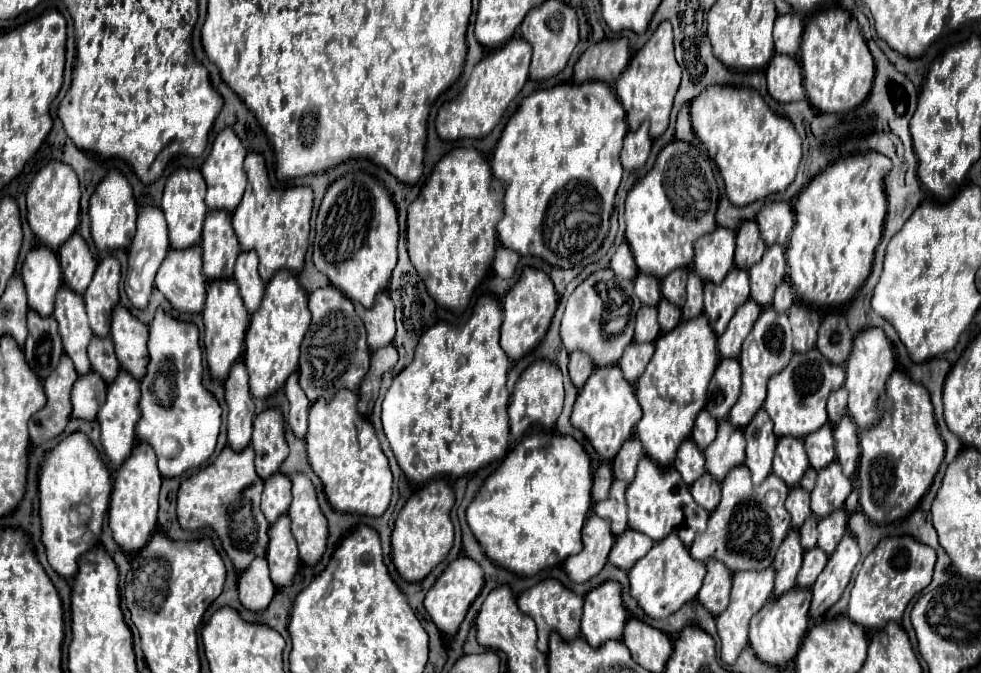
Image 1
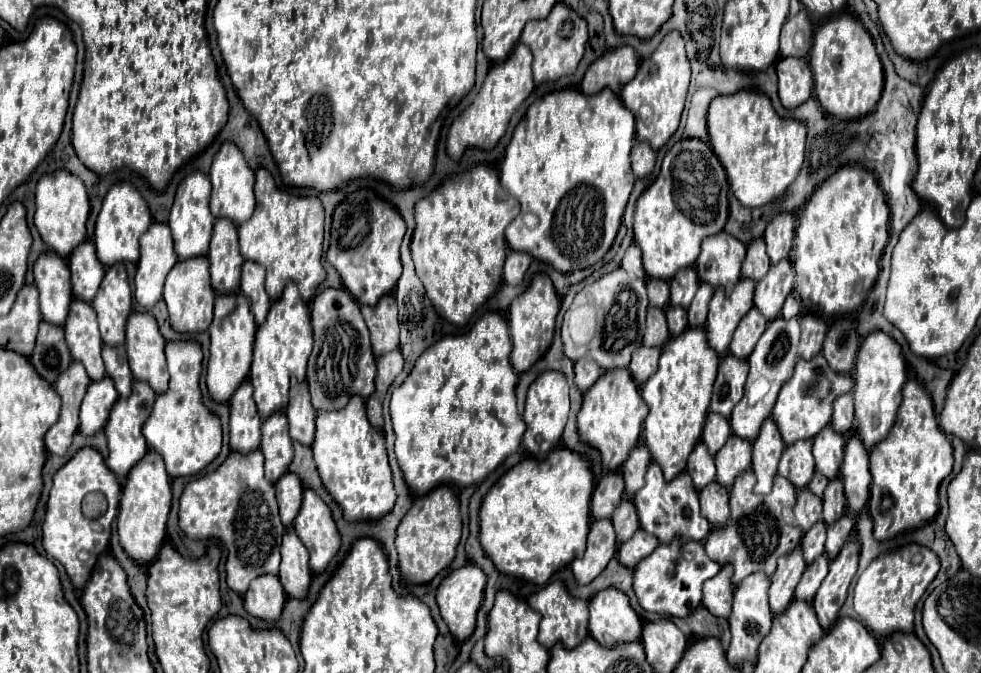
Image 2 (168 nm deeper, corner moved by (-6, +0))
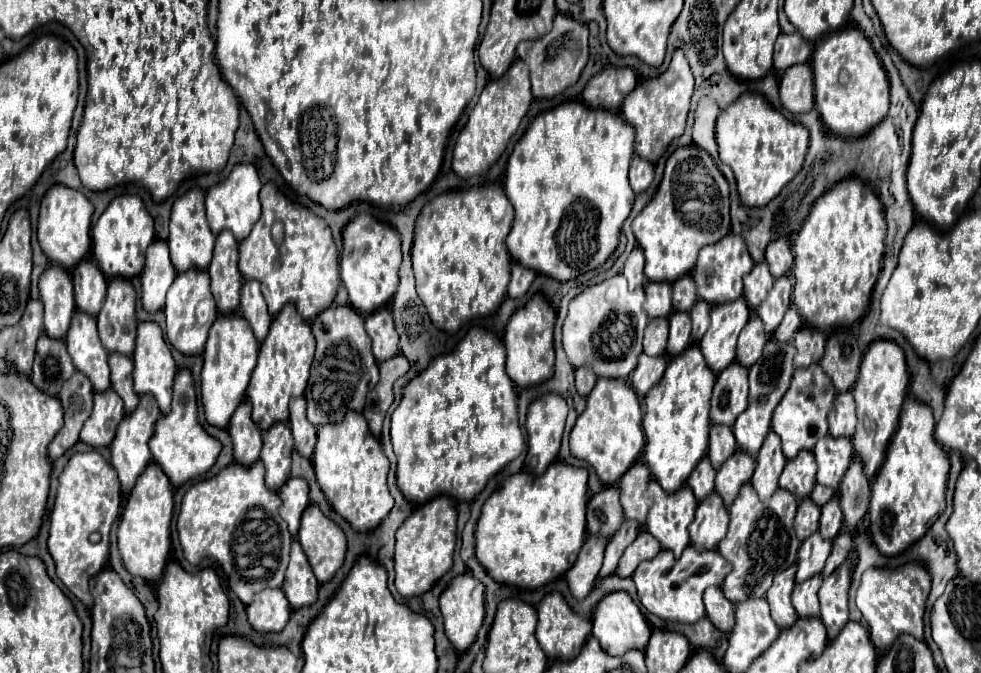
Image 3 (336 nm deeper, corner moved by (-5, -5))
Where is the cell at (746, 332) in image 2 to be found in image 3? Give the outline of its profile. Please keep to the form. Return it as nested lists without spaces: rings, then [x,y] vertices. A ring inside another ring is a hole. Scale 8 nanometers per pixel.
[[[752,316],[748,324],[742,328],[738,338],[738,350],[736,350],[738,364],[750,368],[762,356],[762,350],[768,340],[770,340],[770,334],[764,332],[762,320],[758,316]]]

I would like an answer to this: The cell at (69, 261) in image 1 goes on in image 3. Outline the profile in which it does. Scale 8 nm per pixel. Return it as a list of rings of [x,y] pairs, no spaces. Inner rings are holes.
[[[82,260],[72,270],[72,282],[74,282],[74,298],[76,298],[76,308],[80,312],[86,312],[90,316],[96,316],[102,308],[102,302],[106,298],[106,276],[102,270],[92,262],[92,260]]]

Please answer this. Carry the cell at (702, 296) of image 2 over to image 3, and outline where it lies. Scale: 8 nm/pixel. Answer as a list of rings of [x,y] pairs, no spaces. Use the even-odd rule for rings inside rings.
[[[698,300],[698,304],[694,304],[694,308],[690,310],[690,316],[692,316],[694,344],[698,344],[710,324],[710,304],[706,304],[704,300]]]

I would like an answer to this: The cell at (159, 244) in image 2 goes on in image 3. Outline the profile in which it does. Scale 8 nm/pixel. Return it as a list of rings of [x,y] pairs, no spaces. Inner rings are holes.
[[[154,240],[150,252],[146,252],[146,266],[142,270],[142,306],[148,312],[164,308],[166,292],[176,278],[176,268],[170,264],[170,252],[166,242]]]

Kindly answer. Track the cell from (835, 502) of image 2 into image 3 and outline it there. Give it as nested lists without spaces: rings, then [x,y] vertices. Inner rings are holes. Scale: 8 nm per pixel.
[[[834,496],[834,500],[830,500],[826,508],[822,508],[820,532],[824,540],[834,540],[840,534],[840,530],[842,530],[842,510],[840,510],[838,496]]]

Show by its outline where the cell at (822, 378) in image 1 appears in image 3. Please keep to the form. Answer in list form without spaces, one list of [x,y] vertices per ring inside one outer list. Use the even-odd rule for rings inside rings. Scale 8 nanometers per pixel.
[[[810,364],[810,368],[796,368],[790,388],[784,394],[782,402],[776,406],[772,416],[772,430],[782,440],[782,450],[786,458],[794,458],[800,450],[812,450],[814,444],[828,434],[828,412],[836,396],[834,384],[822,372],[820,364]]]

